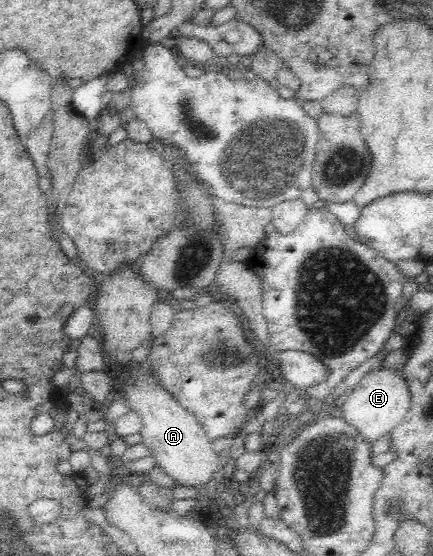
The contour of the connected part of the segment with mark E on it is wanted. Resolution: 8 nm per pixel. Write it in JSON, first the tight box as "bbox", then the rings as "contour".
{"bbox":[342,369,411,444],"contour":[[[373,369],[371,373],[365,375],[365,378],[361,379],[355,389],[344,395],[342,419],[355,428],[355,431],[359,432],[359,436],[369,444],[389,435],[397,427],[402,417],[407,414],[411,397],[407,382],[403,379],[402,373],[399,371]]]}

